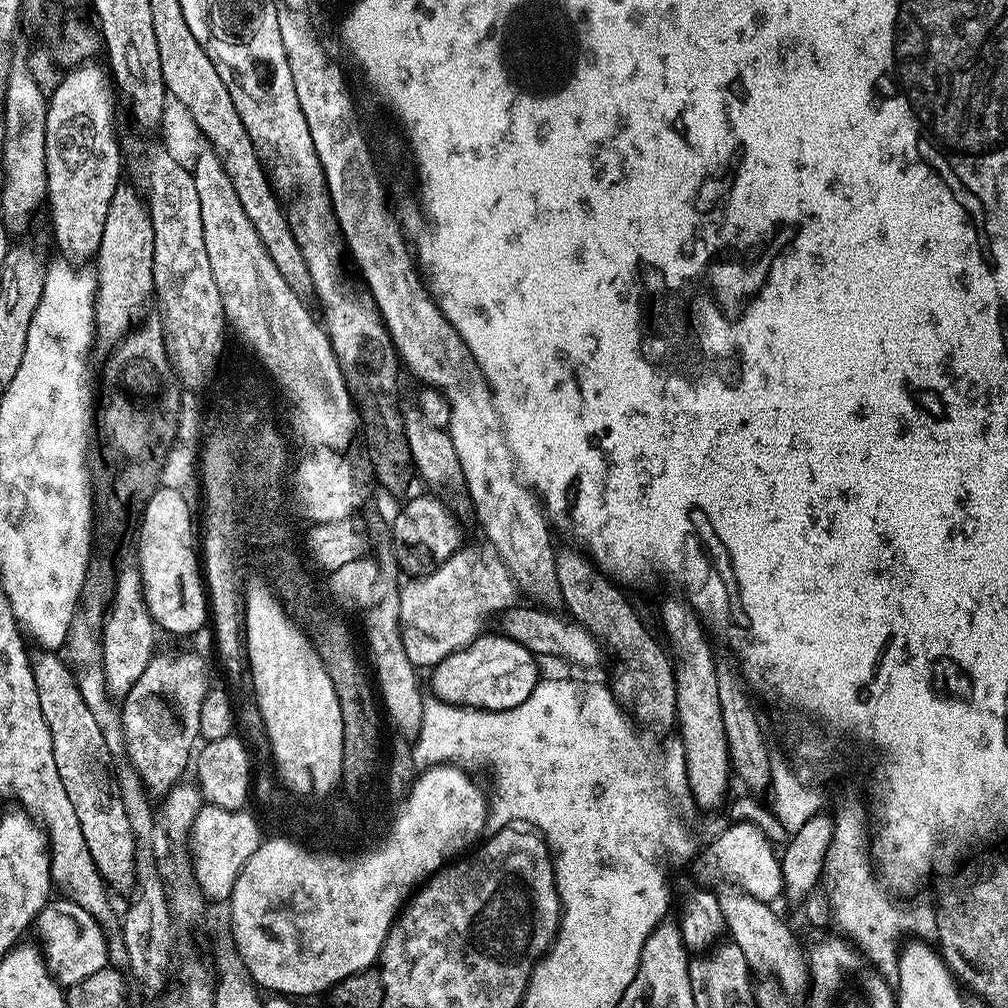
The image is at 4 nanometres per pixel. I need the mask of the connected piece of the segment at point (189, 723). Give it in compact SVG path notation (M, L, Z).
M160 650L153 655L146 670L142 670L142 678L138 678L138 682L134 682L134 686L123 696L120 721L124 726L126 760L135 768L145 789L153 797L163 797L175 784L181 783L183 776L180 775L187 768L189 771L194 749L200 740L200 711L209 687L208 664L198 653Z

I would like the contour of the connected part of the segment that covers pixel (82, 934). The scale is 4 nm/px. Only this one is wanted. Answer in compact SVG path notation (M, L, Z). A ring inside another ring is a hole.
M67 898L59 899L53 899L36 915L34 928L40 931L39 943L42 945L48 971L61 986L67 986L82 982L82 978L90 978L90 974L98 974L98 970L109 967L109 937L104 936L105 929L100 921L82 910L82 906Z

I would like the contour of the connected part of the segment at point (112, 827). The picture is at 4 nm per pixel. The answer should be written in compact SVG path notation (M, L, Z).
M44 650L39 653L32 661L32 673L34 674L34 686L38 686L38 702L42 706L42 718L46 718L46 726L50 726L50 742L54 746L54 766L58 766L58 778L62 778L62 786L66 786L66 795L70 797L71 804L74 805L74 811L78 814L78 823L82 826L82 838L86 838L86 850L90 850L90 858L94 862L96 869L100 871L100 877L103 878L105 884L113 893L125 892L131 893L133 885L136 883L135 874L135 834L130 826L130 818L126 814L126 806L120 797L120 782L118 779L117 769L112 769L114 757L110 746L106 746L106 738L102 738L102 726L98 726L98 722L94 722L94 714L90 714L90 706L86 706L86 702L82 702L82 694L76 685L76 673L70 667L67 659L59 660L57 653L52 650Z

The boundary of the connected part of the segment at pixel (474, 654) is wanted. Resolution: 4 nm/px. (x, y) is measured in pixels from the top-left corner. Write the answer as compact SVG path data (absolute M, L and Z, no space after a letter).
M481 634L477 636L473 644L467 644L462 650L452 652L442 662L438 662L431 669L432 688L435 699L445 700L448 704L461 704L463 708L489 708L492 712L506 710L526 702L534 690L534 686L539 684L542 679L542 673L536 669L537 657L532 654L526 646L512 641L510 637L503 634L488 636Z

